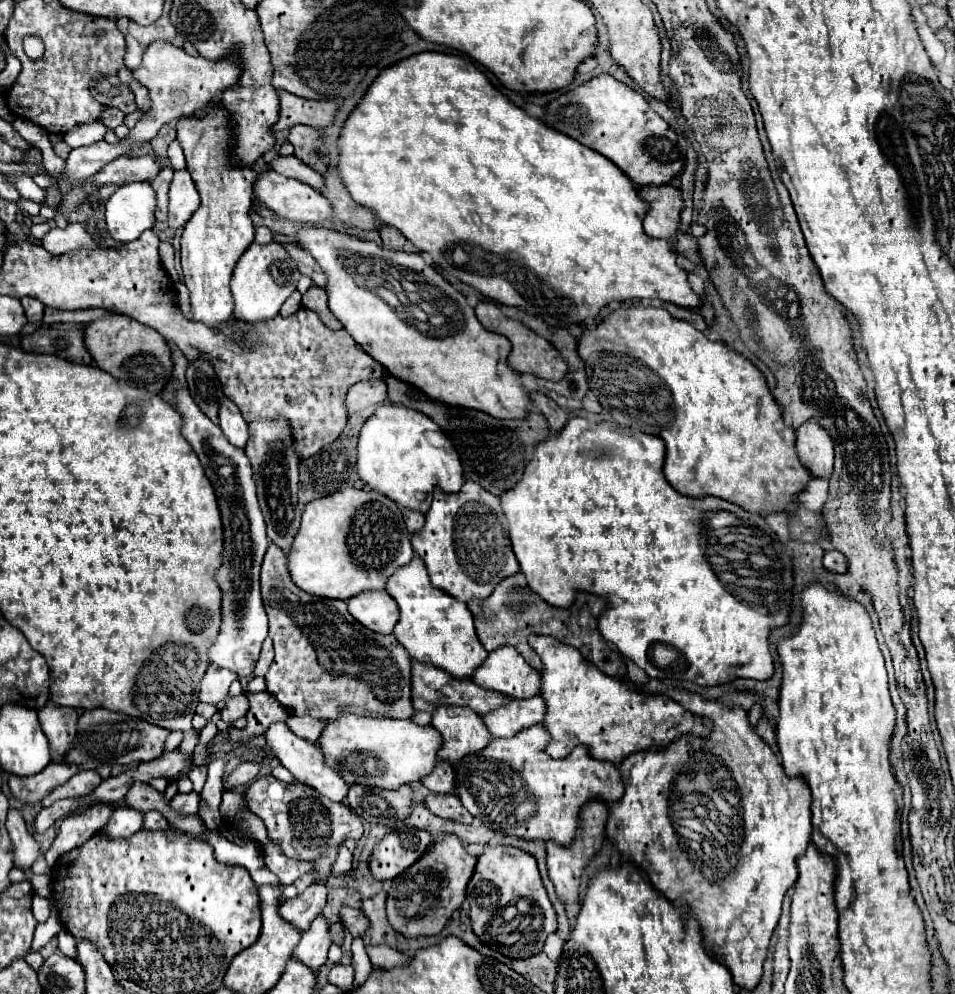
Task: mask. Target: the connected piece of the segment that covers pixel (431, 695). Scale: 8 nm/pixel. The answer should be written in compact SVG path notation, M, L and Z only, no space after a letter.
M411 660L411 702L415 710L427 712L433 712L433 708L437 708L439 704L459 704L475 710L481 716L501 706L505 702L505 696L499 692L489 692L487 688L479 688L479 684L475 684L473 680L457 680L441 668L423 664L419 660Z

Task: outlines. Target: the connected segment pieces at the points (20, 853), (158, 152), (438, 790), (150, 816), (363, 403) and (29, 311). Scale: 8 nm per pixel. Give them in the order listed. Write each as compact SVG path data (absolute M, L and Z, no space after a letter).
M9 810L7 830L13 842L13 862L19 870L29 870L43 854L37 840L27 832L25 820L19 810Z
M163 126L159 130L159 134L151 140L151 146L155 150L155 156L161 160L161 164L167 164L167 146L175 140L175 130L171 130L169 126Z
M439 760L435 764L433 772L429 776L421 778L421 784L427 786L435 794L443 794L443 792L451 792L453 790L453 784L455 784L453 776L455 776L455 772L453 772L451 764L445 762L445 760Z
M145 812L143 820L143 830L165 830L169 828L169 822L159 814L159 812Z
M361 380L345 394L345 408L353 414L369 406L377 406L385 400L387 386L383 380Z
M21 298L21 304L23 304L23 308L25 308L25 316L27 316L29 322L37 324L37 322L43 320L43 310L45 310L45 306L43 306L39 300L35 300L35 298Z

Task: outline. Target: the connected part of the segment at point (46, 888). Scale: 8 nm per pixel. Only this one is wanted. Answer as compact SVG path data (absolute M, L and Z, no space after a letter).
M35 875L31 877L33 891L41 897L48 898L52 893L51 881L46 875Z

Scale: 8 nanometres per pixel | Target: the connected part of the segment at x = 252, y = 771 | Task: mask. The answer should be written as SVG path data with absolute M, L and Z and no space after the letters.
M243 762L243 764L239 764L239 766L233 770L233 774L223 780L223 788L225 788L225 790L231 790L231 788L235 788L235 786L243 786L243 784L253 782L253 780L257 778L257 774L259 774L259 768L261 768L261 766L255 764L255 762Z

